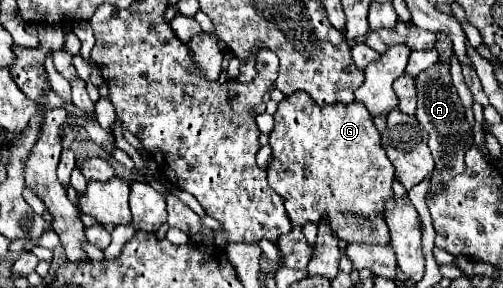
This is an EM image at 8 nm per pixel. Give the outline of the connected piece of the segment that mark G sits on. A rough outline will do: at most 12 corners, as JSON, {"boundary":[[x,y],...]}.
{"boundary":[[279,103],[269,187],[293,223],[345,243],[391,241],[393,165],[363,103]]}

